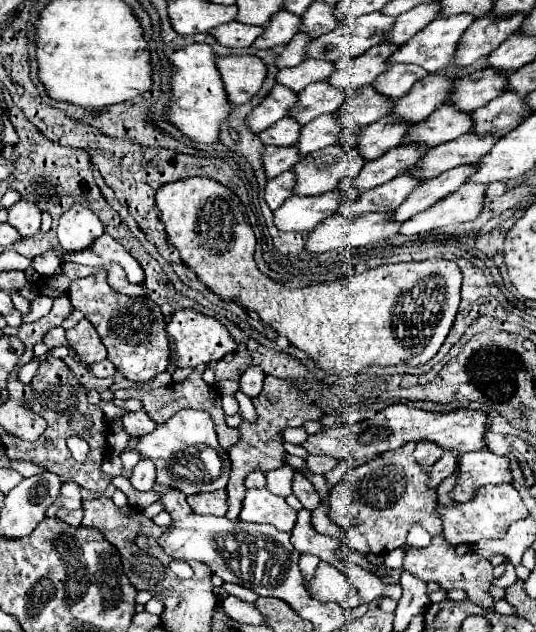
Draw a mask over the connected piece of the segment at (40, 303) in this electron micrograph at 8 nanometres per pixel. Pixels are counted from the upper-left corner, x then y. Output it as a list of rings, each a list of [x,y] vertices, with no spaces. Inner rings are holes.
[[[35,297],[33,301],[30,302],[31,308],[29,309],[29,313],[22,318],[22,323],[30,324],[33,321],[37,321],[37,319],[41,319],[43,315],[47,315],[49,311],[51,311],[51,305],[53,305],[53,301],[49,299],[49,297]]]

